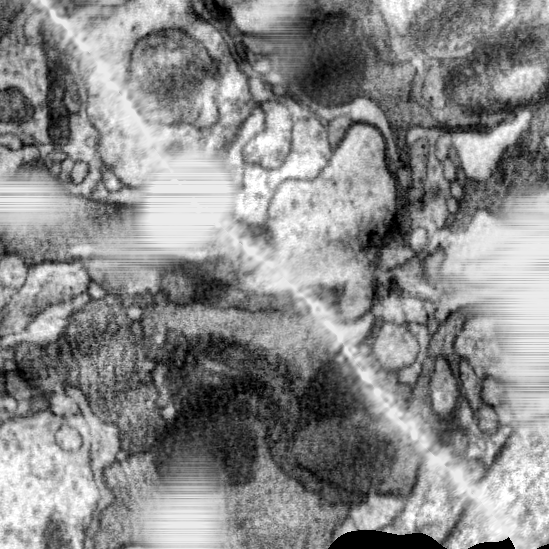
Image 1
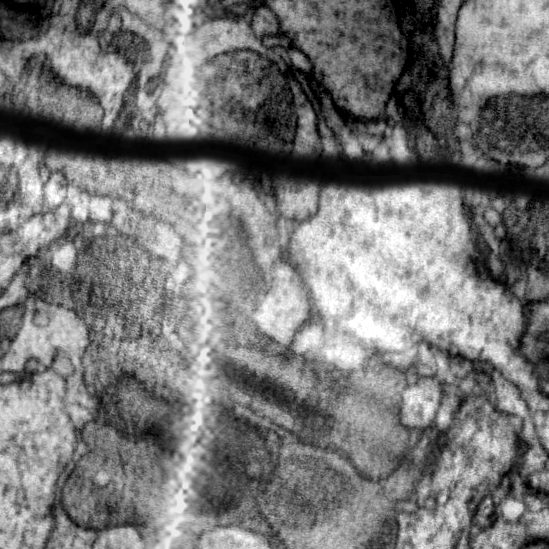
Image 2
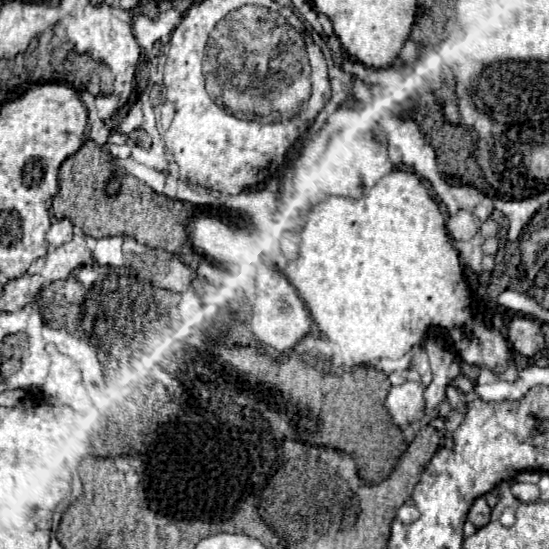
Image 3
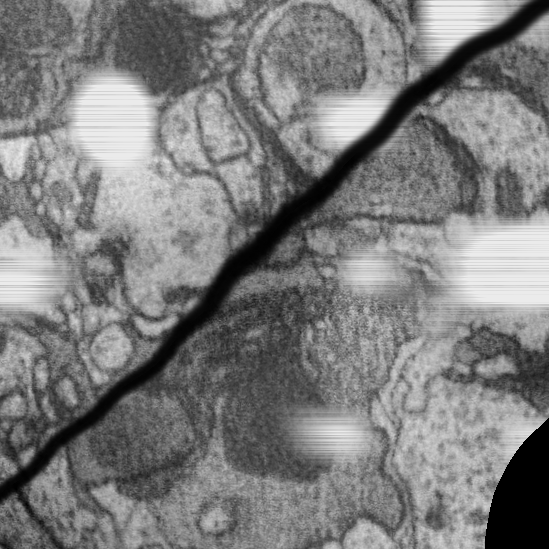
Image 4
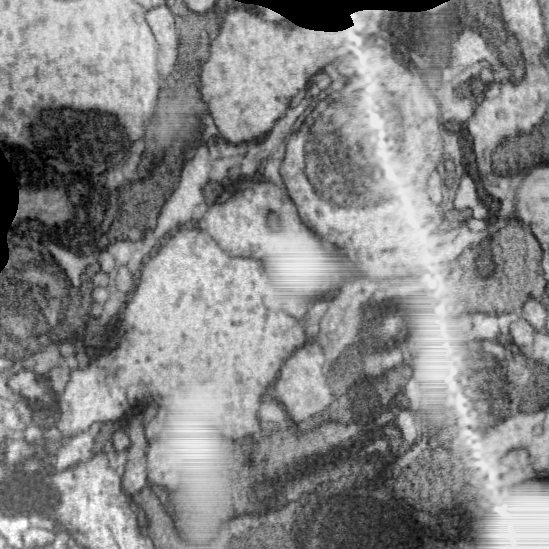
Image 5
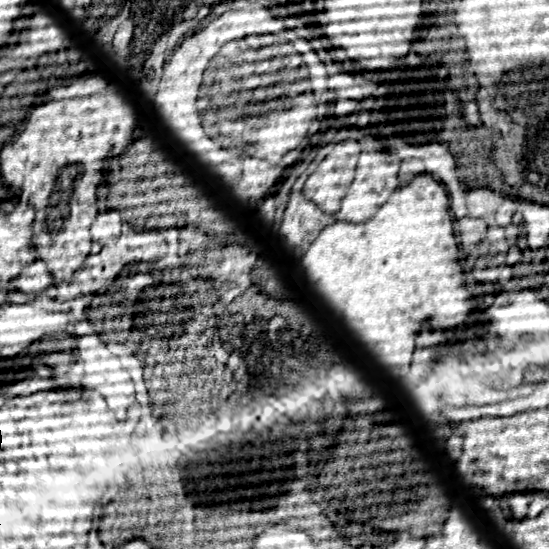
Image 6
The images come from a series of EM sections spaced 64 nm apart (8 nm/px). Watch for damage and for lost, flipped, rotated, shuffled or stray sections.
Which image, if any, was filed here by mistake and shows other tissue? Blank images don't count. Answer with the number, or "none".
none

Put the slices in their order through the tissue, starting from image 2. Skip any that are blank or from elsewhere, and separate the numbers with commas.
2, 5, 3, 6, 4, 1

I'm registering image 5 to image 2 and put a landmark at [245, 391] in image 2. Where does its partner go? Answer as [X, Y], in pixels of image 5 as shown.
[336, 470]

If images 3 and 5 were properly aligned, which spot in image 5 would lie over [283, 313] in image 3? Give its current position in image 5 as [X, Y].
[297, 379]

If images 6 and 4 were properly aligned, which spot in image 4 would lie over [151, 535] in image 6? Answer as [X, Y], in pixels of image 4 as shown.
[356, 513]

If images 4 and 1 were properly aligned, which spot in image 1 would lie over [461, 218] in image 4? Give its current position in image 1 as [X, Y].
[6, 261]

